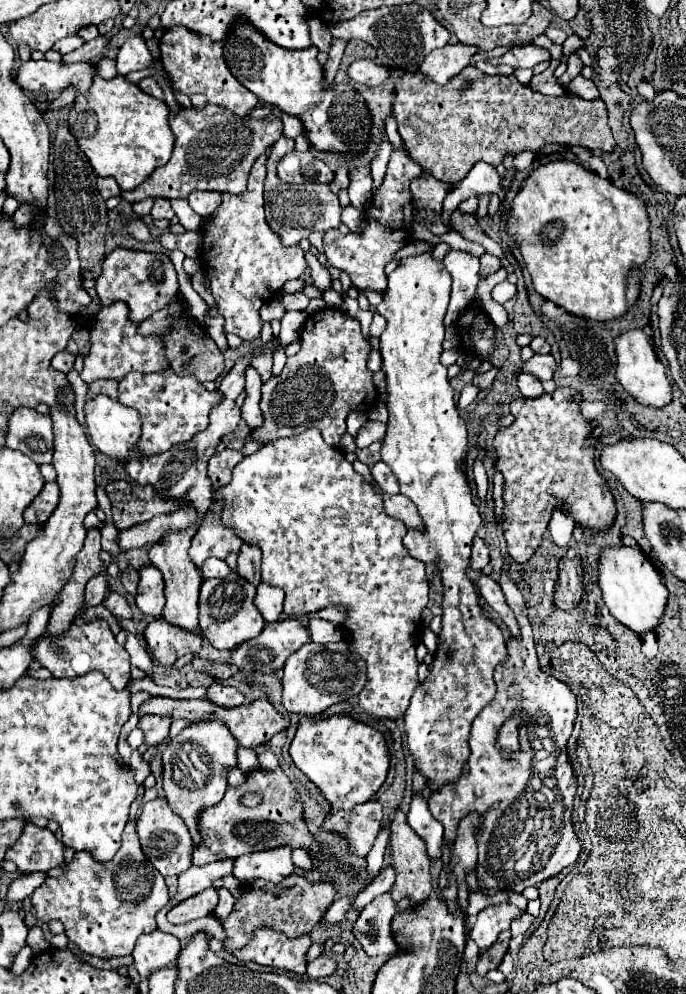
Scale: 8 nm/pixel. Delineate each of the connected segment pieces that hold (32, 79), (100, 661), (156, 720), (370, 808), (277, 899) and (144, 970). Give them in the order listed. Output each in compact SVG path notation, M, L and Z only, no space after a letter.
M34 61L22 63L18 67L16 81L22 89L34 93L60 93L68 87L76 91L76 95L84 95L90 89L92 79L96 75L96 67L90 61L78 61L72 65L64 65L62 61Z
M76 621L70 625L68 633L62 637L52 637L50 633L38 637L32 645L32 657L46 667L54 677L80 677L88 671L102 671L114 689L126 689L130 681L130 661L124 647L114 639L106 621Z
M148 715L148 717L140 717L140 723L138 727L142 729L144 733L144 743L148 747L152 745L158 745L166 739L168 735L168 727L170 727L172 719L168 717L160 717L160 715Z
M366 801L352 811L330 813L322 825L324 831L334 831L348 841L352 855L364 859L374 845L382 827L382 807L378 801Z
M292 873L280 883L248 881L248 885L240 885L240 891L242 895L236 899L232 913L220 921L226 933L224 951L228 953L236 953L246 947L246 943L252 941L254 931L260 927L270 927L274 931L286 933L292 939L308 935L336 897L336 885L330 879L308 881L298 873Z
M154 931L148 935L142 935L136 941L134 947L134 967L138 969L140 977L148 977L148 973L154 973L156 969L168 967L176 961L176 957L180 955L180 939L176 939L170 933L162 933L162 931Z

